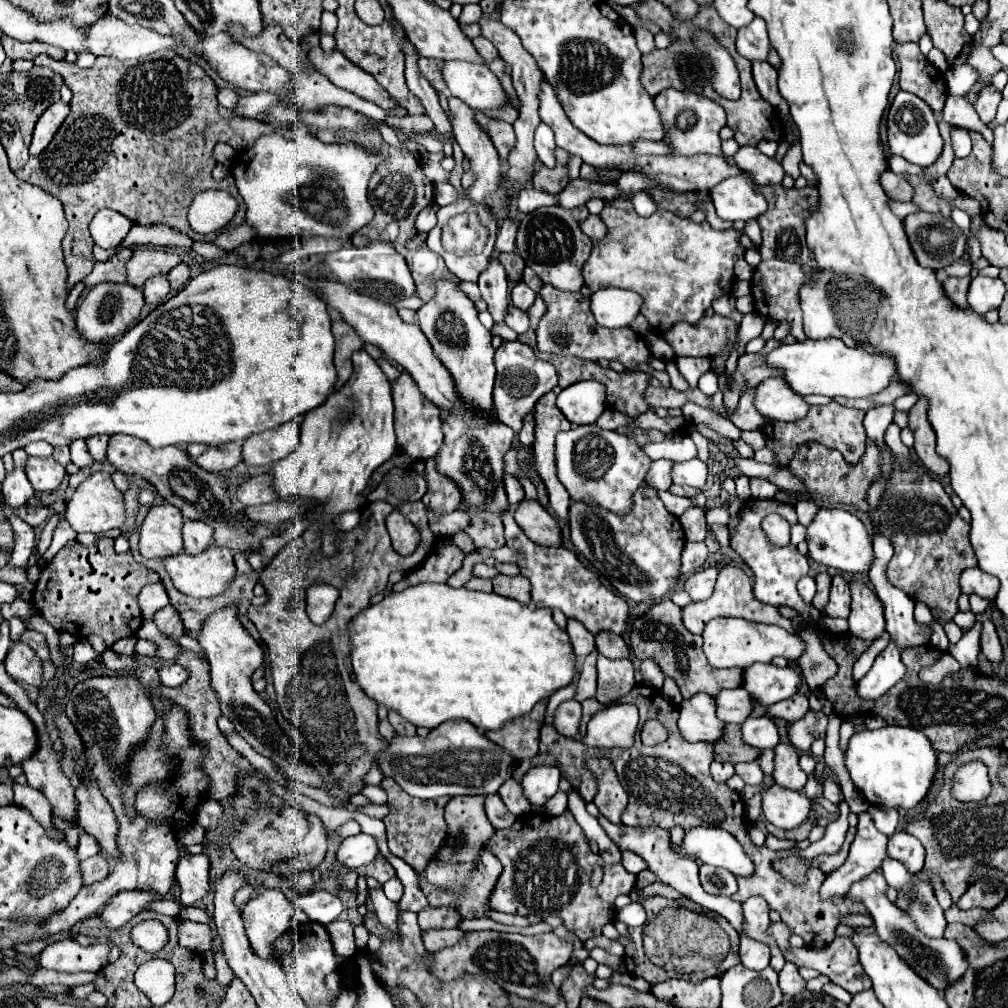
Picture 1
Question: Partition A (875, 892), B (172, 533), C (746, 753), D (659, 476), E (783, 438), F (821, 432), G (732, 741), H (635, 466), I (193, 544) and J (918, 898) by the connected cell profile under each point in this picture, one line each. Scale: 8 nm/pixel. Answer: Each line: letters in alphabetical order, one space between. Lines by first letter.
A
B
C G
D
E F
H
I
J

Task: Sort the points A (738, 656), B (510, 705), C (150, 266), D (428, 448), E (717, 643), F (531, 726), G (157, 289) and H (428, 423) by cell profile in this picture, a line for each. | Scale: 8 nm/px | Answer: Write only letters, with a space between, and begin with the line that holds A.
A E
B
C
D H
F
G

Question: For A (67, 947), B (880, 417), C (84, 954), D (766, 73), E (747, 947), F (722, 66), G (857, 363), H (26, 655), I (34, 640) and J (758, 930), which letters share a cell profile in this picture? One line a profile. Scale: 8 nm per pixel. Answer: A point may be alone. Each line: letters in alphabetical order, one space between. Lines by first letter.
A C
B
D
E
F
G
H
I
J

